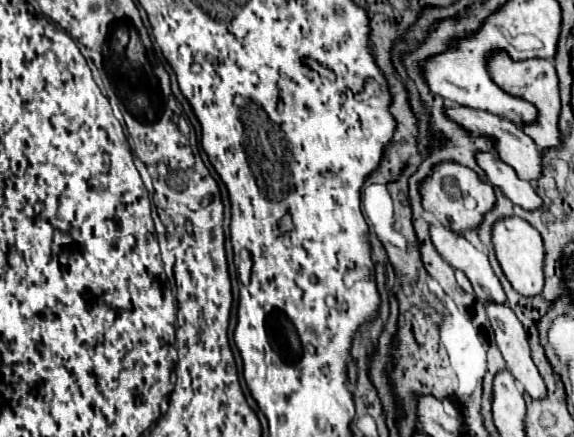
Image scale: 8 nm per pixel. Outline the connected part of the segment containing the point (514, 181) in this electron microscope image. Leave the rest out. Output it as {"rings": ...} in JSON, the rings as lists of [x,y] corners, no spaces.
{"rings":[[[479,153],[477,161],[479,167],[487,173],[489,183],[499,187],[511,203],[523,207],[525,211],[543,207],[543,199],[535,193],[535,189],[527,181],[521,181],[517,173],[513,173],[513,169],[509,169],[509,165],[505,165],[493,153]]]}

